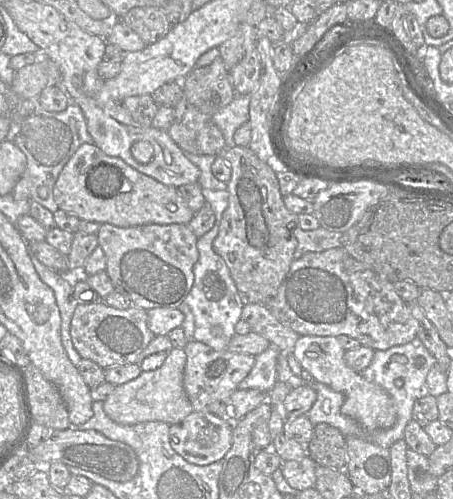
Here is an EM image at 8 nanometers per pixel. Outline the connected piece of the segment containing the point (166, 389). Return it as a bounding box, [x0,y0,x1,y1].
[103,348,193,425]

